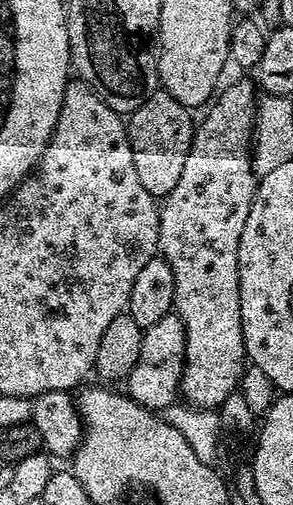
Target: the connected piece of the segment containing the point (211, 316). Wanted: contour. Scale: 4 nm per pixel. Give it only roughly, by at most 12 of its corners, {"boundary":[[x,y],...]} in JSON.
{"boundary":[[258,95],[212,99],[160,203],[185,329],[180,397],[221,408],[247,367],[239,236]]}

